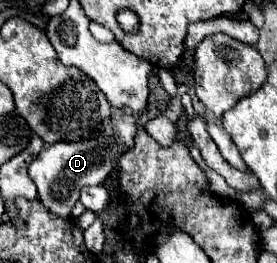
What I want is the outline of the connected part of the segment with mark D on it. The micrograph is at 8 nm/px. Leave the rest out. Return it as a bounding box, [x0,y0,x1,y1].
[30,107,140,217]

